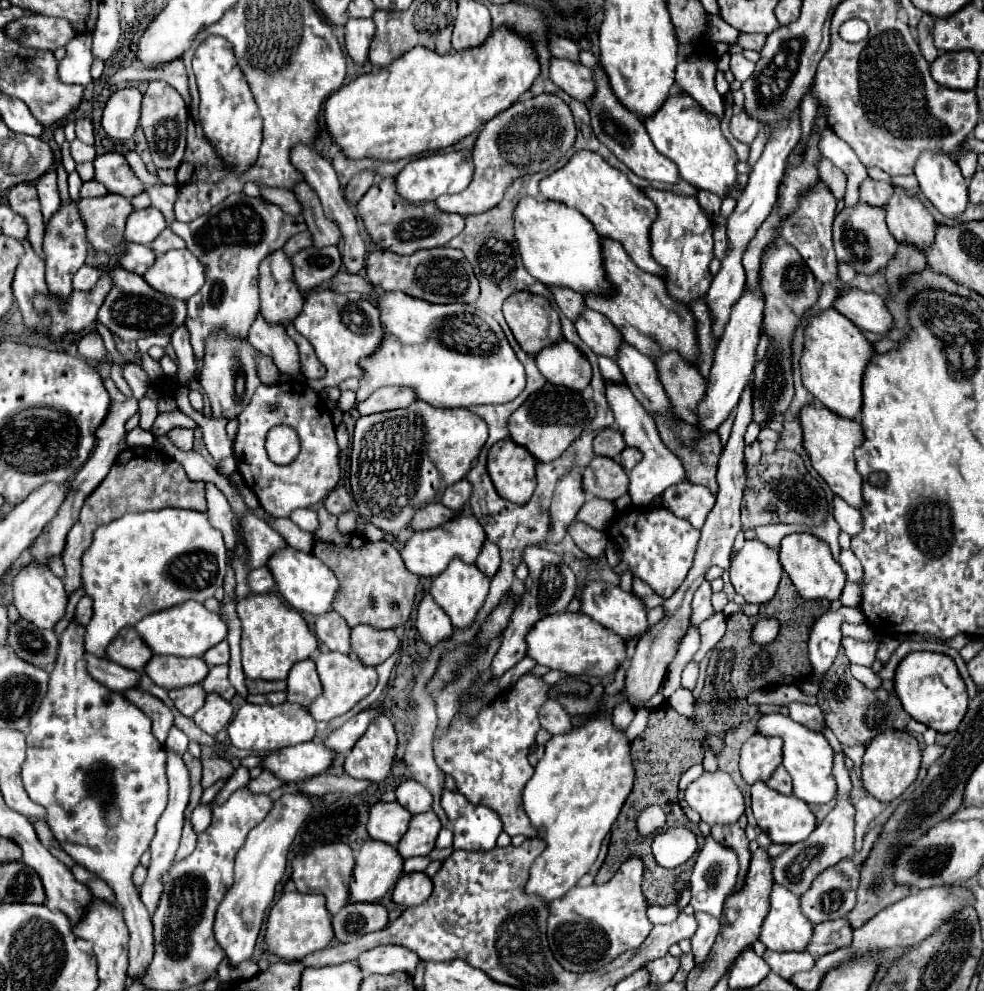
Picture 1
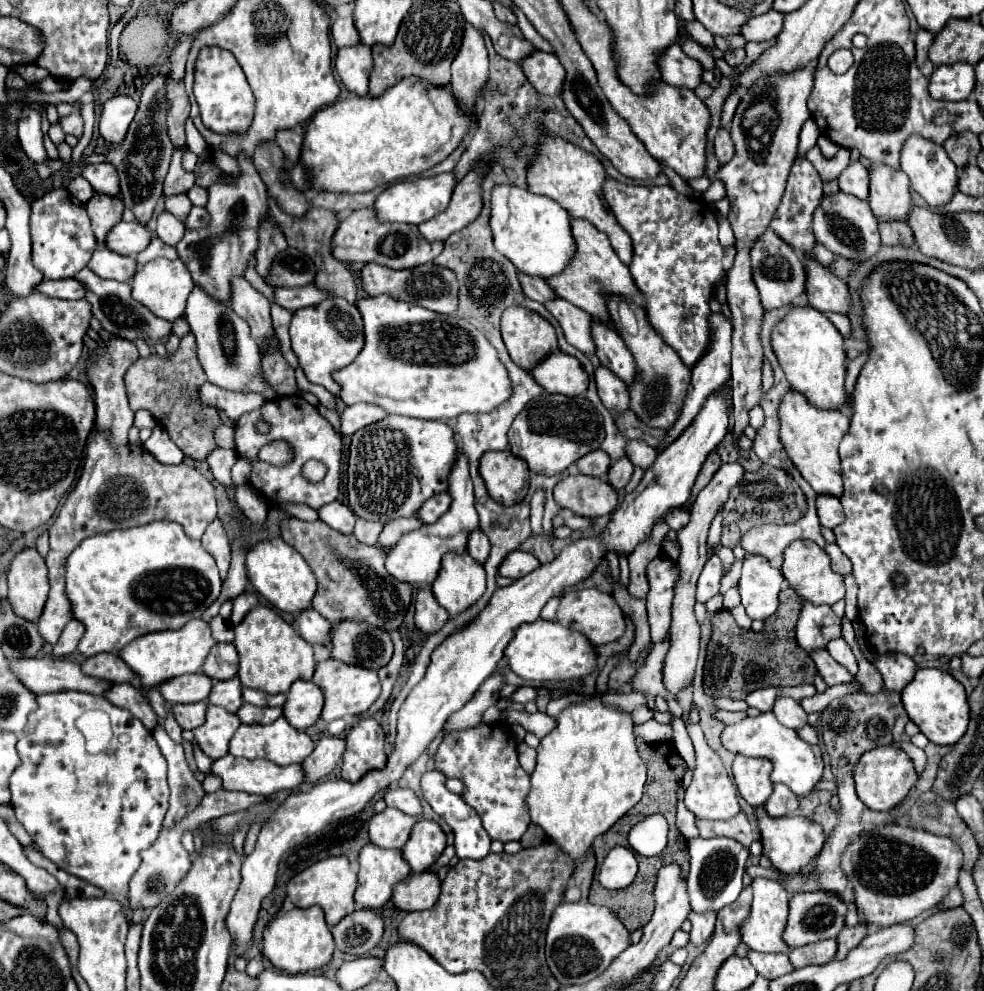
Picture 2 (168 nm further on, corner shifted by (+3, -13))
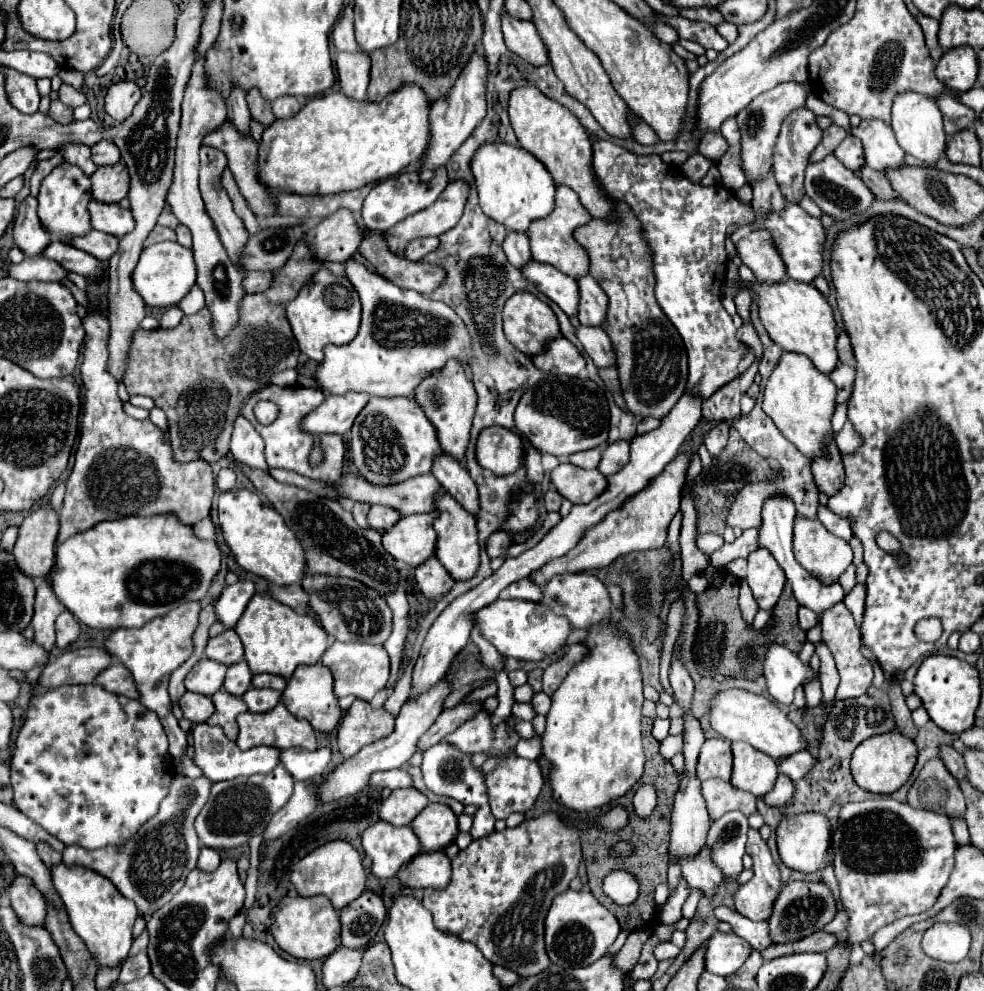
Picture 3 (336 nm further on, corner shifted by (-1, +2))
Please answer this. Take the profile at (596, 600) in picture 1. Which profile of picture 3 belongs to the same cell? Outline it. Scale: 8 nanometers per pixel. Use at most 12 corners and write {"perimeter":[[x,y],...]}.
{"perimeter":[[560,574],[540,604],[590,628],[610,616],[610,594],[596,576]]}

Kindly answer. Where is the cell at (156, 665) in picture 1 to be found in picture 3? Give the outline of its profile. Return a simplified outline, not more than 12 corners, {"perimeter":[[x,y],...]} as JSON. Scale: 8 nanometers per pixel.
{"perimeter":[[202,658],[186,676],[186,690],[212,696],[226,666]]}

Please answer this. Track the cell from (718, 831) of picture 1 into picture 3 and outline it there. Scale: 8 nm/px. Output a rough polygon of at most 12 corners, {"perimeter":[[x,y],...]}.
{"perimeter":[[704,780],[708,814],[718,820],[730,810],[756,812],[756,796],[724,780]]}

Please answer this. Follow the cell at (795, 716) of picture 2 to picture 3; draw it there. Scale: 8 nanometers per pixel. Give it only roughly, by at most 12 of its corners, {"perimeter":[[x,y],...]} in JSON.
{"perimeter":[[768,644],[768,692],[792,704],[794,688],[816,678],[786,646]]}

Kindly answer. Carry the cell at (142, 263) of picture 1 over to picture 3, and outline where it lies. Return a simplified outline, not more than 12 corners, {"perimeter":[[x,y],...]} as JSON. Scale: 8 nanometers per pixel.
{"perimeter":[[92,230],[72,246],[98,260],[110,260],[118,238]]}

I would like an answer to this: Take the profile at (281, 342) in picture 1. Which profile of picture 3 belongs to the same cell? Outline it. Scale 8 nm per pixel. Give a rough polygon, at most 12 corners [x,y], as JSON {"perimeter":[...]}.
{"perimeter":[[200,148],[200,192],[230,260],[240,262],[244,222],[220,184],[224,152]]}

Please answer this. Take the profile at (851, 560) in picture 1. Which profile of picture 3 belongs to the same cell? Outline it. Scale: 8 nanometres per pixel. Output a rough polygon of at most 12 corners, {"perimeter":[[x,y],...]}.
{"perimeter":[[818,506],[818,520],[846,542],[852,528],[828,506]]}

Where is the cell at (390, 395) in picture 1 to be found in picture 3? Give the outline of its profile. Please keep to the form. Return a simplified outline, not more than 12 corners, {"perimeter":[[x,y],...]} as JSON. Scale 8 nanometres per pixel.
{"perimeter":[[368,394],[326,396],[300,428],[320,440],[342,436],[366,406]]}

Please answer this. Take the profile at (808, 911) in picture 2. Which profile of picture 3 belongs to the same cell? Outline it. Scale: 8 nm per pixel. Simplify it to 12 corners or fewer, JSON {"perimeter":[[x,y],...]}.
{"perimeter":[[790,882],[768,920],[774,944],[794,944],[836,916],[820,882]]}

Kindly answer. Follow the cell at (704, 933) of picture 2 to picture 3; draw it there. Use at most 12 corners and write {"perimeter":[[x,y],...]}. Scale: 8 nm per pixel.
{"perimeter":[[706,846],[680,860],[692,888],[712,896],[724,880]]}

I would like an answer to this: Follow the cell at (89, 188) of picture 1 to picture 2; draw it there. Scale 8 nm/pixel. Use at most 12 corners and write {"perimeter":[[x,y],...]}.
{"perimeter":[[80,175],[72,179],[68,191],[80,203],[92,199],[90,183]]}

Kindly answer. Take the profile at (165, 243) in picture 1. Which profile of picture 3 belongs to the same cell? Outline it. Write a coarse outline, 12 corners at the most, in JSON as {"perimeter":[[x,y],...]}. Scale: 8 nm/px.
{"perimeter":[[154,226],[144,240],[144,246],[152,246],[164,240],[176,240],[172,228]]}

